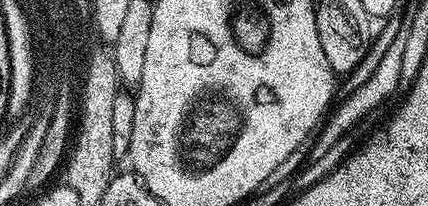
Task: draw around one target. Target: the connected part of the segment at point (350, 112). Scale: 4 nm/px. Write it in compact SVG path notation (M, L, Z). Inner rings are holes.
M405 16L394 34L391 42L380 56L373 72L369 78L359 85L351 95L349 95L324 123L324 127L320 130L318 140L315 141L314 148L308 155L308 162L319 162L319 158L323 158L323 154L327 154L327 150L331 150L331 146L339 146L339 156L345 159L350 153L352 146L347 139L347 134L353 129L367 114L371 113L375 108L379 107L383 102L387 101L394 93L397 94L400 84L401 67L403 50L406 49L406 40L410 35L412 20L409 16Z

